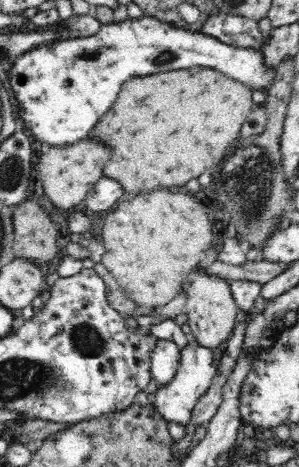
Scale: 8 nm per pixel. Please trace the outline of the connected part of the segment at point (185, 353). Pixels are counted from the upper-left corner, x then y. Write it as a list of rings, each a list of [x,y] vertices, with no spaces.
[[[194,336],[188,339],[183,347],[179,347],[178,366],[174,376],[168,382],[160,383],[153,394],[155,396],[153,406],[166,422],[172,420],[185,425],[189,421],[199,398],[211,389],[214,378],[220,374],[220,364],[224,354],[226,354],[226,341],[215,347],[206,347],[200,345]]]

